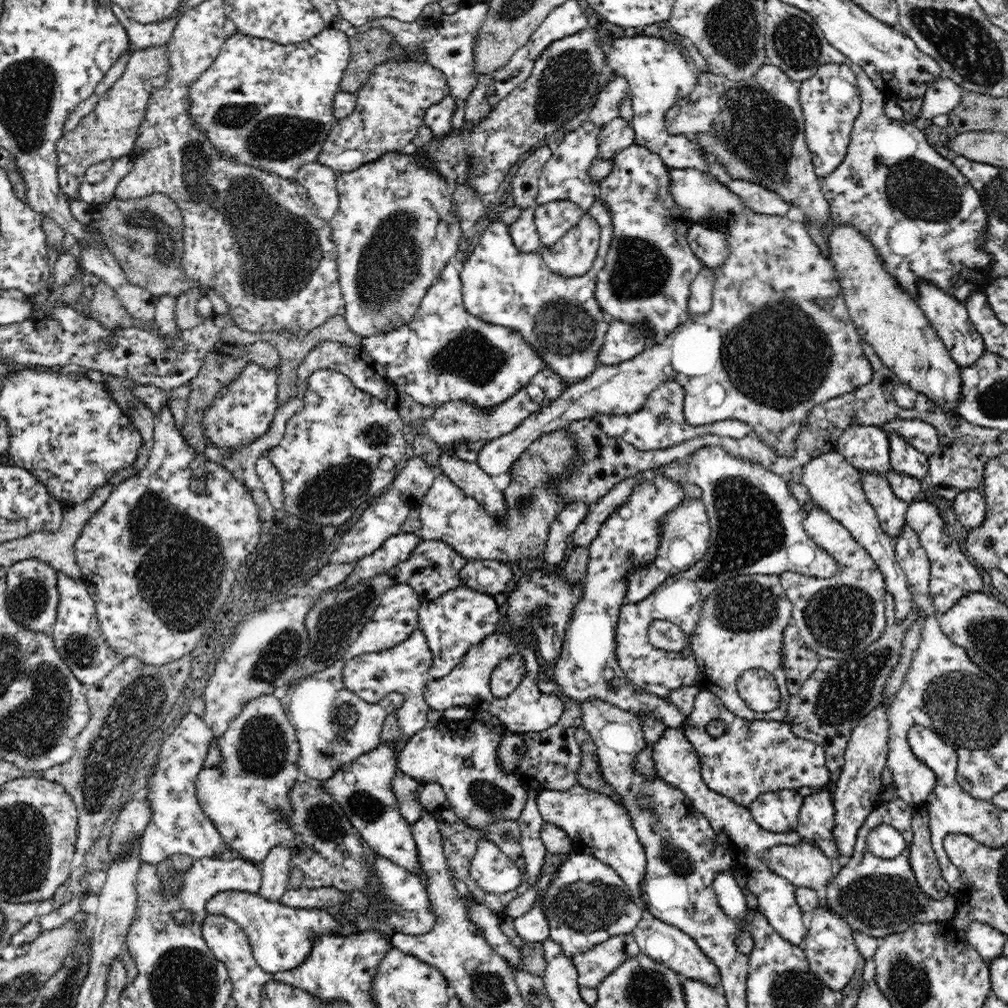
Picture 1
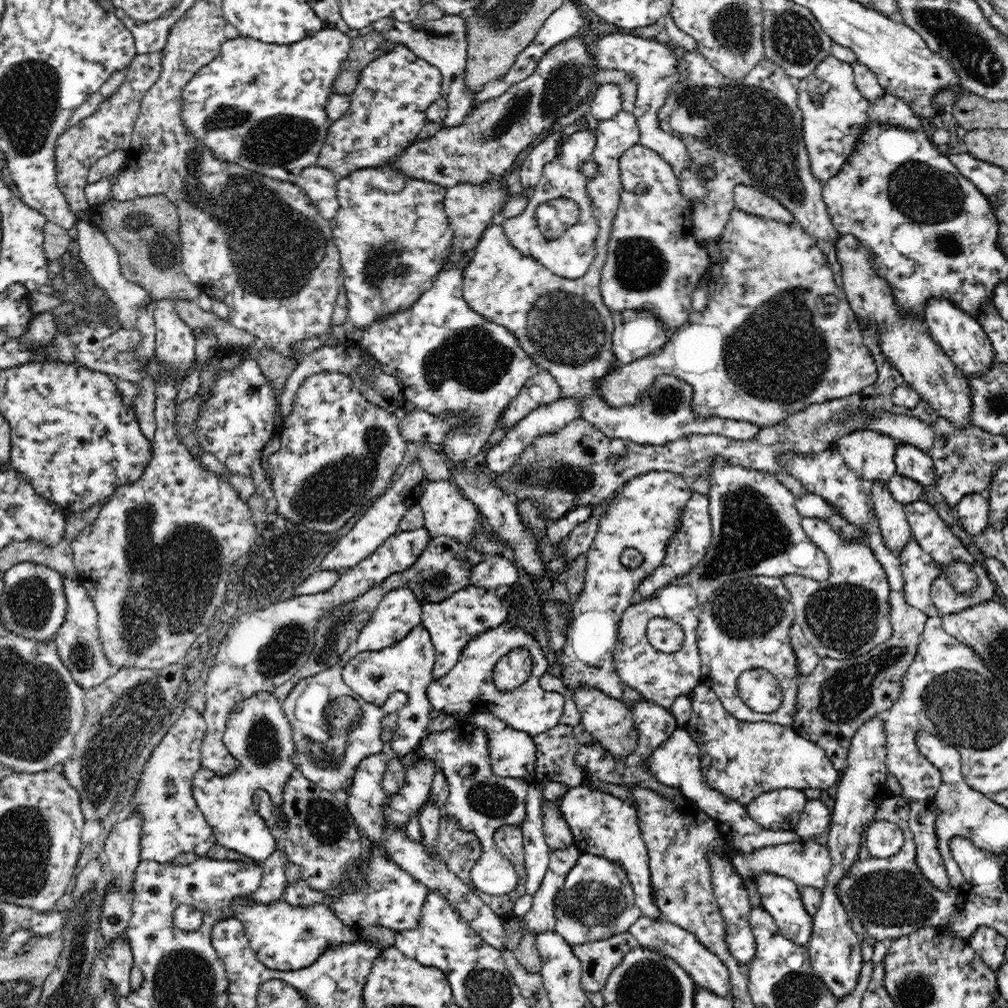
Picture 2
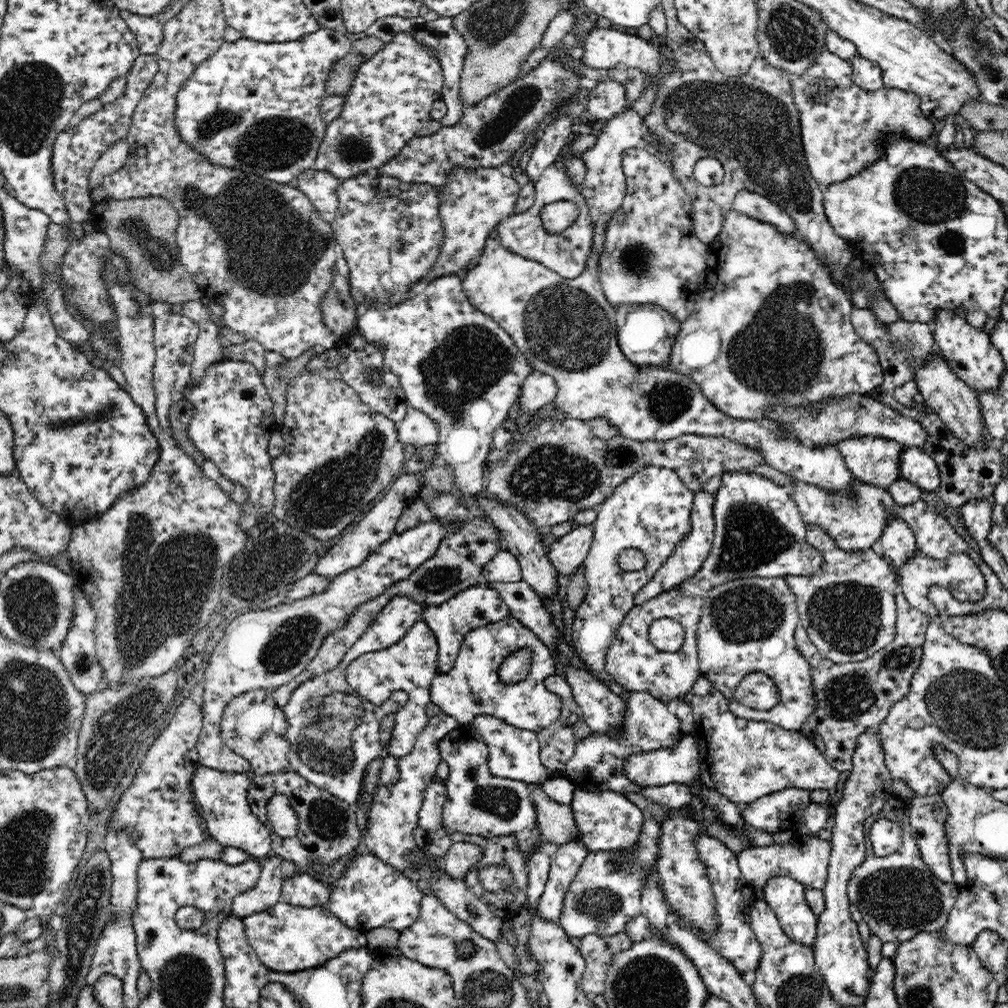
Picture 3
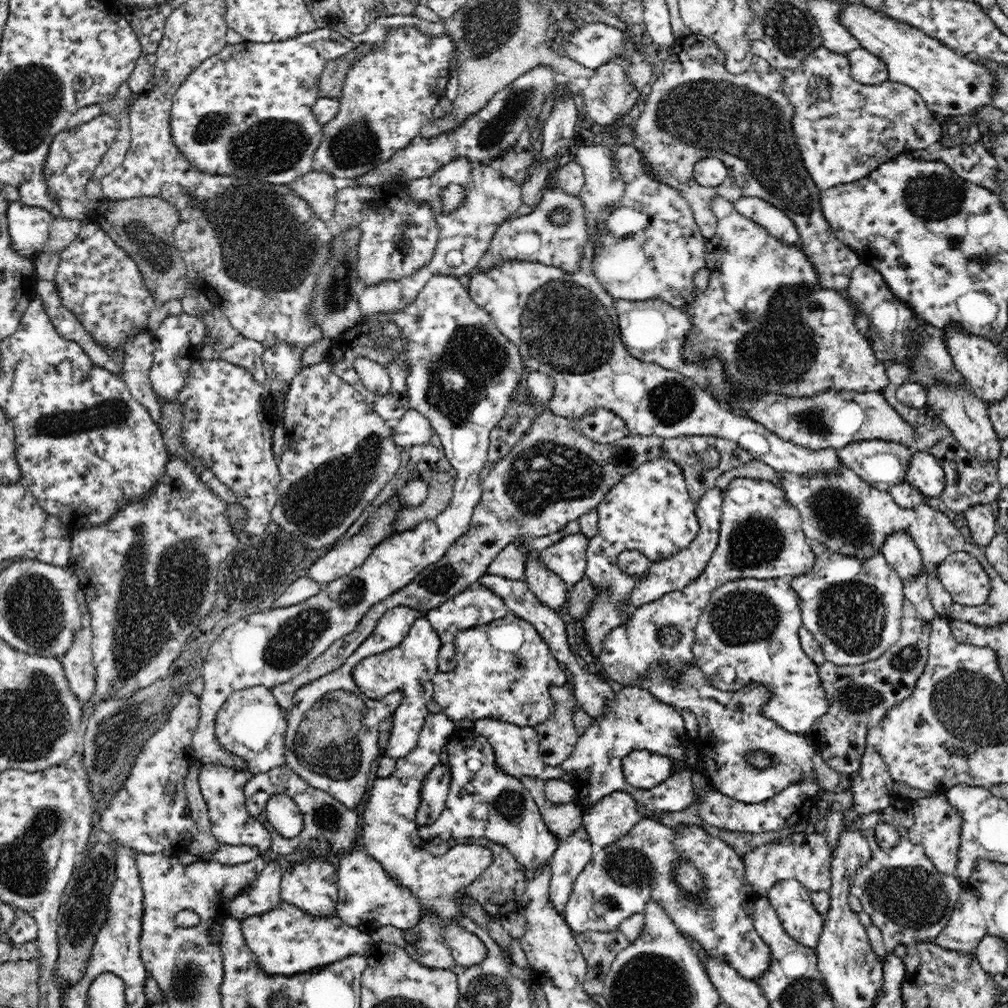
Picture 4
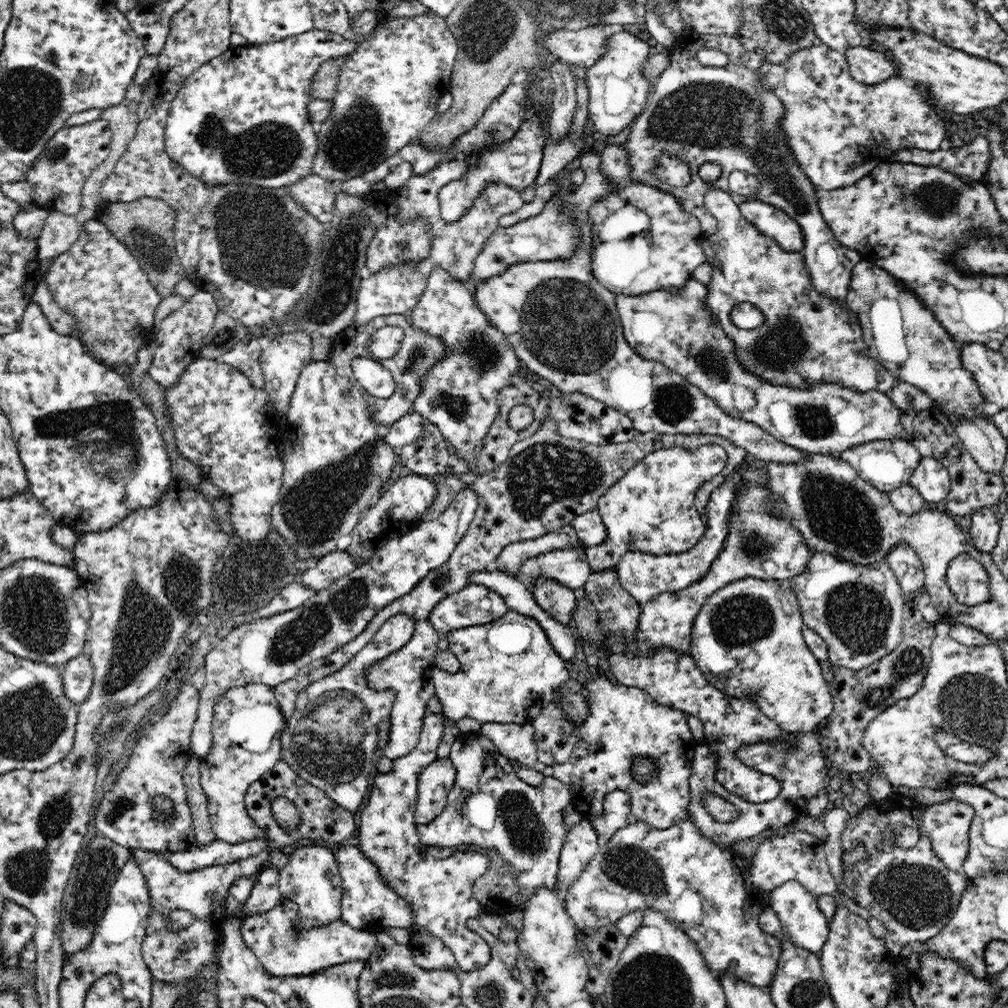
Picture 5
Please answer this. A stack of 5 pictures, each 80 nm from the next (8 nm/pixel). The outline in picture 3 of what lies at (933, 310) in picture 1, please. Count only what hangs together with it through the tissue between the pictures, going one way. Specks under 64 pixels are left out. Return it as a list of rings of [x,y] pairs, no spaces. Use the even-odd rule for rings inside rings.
[[[938,310],[934,328],[936,349],[946,358],[951,370],[976,392],[991,391],[998,386],[1000,376],[1007,371],[997,347],[992,344],[989,334],[975,328],[968,321],[957,316],[952,310]]]

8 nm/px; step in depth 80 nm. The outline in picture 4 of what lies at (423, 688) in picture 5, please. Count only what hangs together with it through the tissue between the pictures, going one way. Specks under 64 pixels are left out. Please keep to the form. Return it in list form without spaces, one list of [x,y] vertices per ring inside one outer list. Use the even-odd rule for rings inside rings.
[[[421,616],[414,621],[408,636],[394,648],[370,655],[352,669],[352,678],[361,692],[370,699],[378,699],[394,690],[404,695],[400,706],[392,715],[392,730],[383,755],[404,758],[416,748],[420,731],[429,712],[426,702],[433,698],[433,676],[439,671],[438,658],[441,640],[431,622]]]

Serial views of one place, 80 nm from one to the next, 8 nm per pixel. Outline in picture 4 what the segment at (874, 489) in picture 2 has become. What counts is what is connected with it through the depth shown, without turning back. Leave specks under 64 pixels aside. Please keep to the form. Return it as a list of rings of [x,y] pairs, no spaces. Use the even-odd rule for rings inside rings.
[[[904,531],[892,533],[881,546],[881,553],[903,582],[916,578],[924,570],[923,557],[914,539]]]

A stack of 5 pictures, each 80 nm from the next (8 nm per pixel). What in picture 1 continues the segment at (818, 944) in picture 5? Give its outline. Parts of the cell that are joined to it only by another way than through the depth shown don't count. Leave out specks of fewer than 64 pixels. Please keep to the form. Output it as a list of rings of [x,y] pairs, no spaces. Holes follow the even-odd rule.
[[[668,727],[662,736],[652,745],[654,768],[659,778],[662,778],[671,786],[676,786],[700,812],[712,829],[716,832],[716,838],[720,845],[732,855],[735,870],[746,878],[745,890],[750,896],[755,910],[768,919],[770,927],[774,929],[784,940],[798,945],[804,940],[807,929],[802,920],[802,910],[798,906],[795,897],[795,886],[779,874],[773,873],[766,863],[761,862],[761,855],[771,847],[779,845],[797,846],[803,840],[796,832],[768,832],[753,820],[749,808],[731,801],[726,801],[715,791],[705,788],[704,779],[701,776],[699,754],[686,738],[685,731],[680,727]]]

